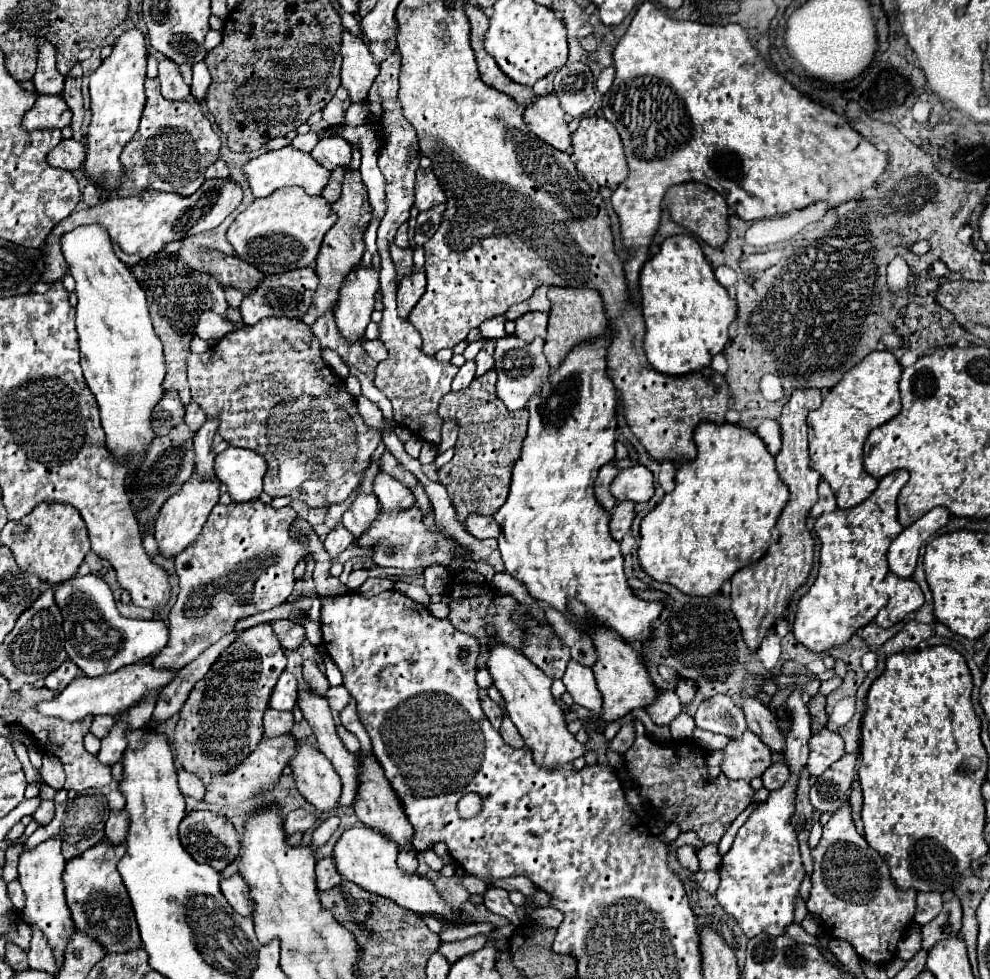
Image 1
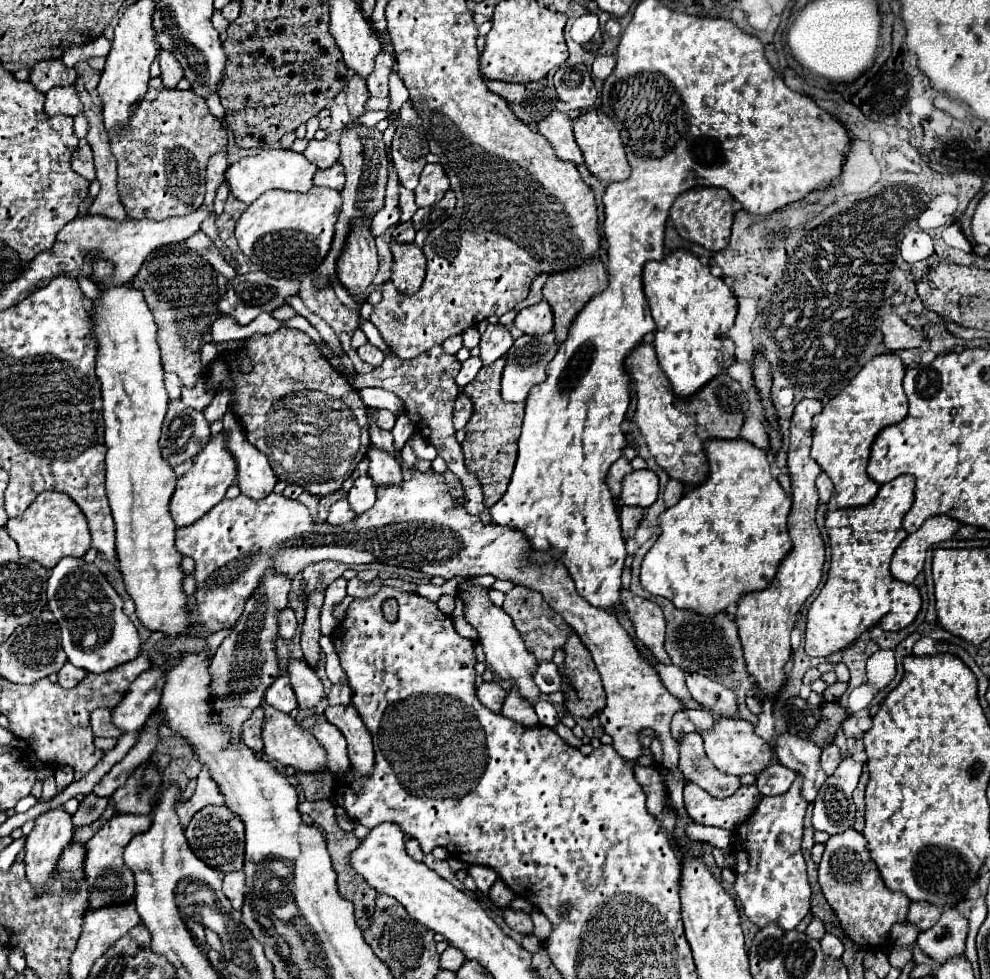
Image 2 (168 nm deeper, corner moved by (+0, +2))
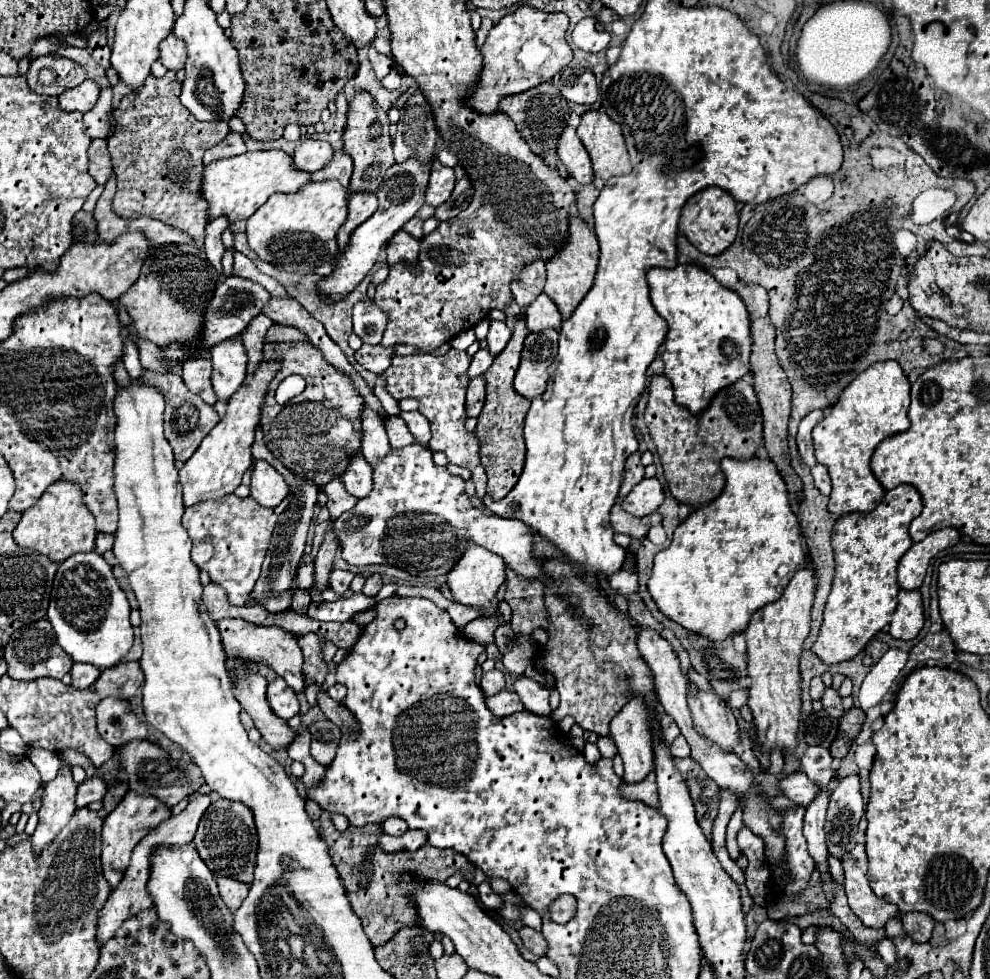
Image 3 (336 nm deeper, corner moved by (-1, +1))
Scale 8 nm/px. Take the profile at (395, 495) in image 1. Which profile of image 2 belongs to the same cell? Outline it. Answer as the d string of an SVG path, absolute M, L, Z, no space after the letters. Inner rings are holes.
M373 444L367 450L369 458L369 476L375 484L401 484L401 466L397 460L385 452L375 448Z

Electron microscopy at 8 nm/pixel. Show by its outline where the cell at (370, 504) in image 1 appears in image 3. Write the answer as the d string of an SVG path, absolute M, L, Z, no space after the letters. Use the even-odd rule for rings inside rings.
M356 455L350 465L348 465L348 471L340 477L346 491L350 495L354 495L356 499L360 497L368 497L370 495L370 489L372 489L372 467L366 463L366 459L362 455Z

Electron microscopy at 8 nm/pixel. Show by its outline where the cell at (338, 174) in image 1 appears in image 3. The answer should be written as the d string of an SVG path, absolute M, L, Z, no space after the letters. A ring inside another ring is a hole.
M338 149L338 151L334 153L332 161L330 161L324 169L320 169L320 171L312 173L312 177L310 177L310 179L312 179L312 181L338 179L338 181L342 183L342 187L348 187L350 177L352 177L352 159L350 159L342 149Z

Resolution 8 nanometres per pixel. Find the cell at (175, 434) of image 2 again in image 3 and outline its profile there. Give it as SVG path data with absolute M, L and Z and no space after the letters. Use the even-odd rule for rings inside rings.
M146 371L146 381L156 385L166 399L166 413L164 413L164 437L168 439L168 443L172 445L174 457L178 461L186 461L192 457L192 453L198 449L198 445L202 443L202 439L210 433L210 429L214 429L214 425L220 421L218 413L212 409L212 405L206 405L198 395L190 393L186 389L186 385L182 383L182 377L176 373L168 373L168 375L158 375L154 371Z

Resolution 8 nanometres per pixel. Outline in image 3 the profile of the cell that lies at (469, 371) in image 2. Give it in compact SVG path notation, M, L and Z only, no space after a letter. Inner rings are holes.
M480 349L480 351L472 357L472 363L470 363L468 371L466 371L468 377L474 379L474 377L484 375L484 371L492 365L492 361L494 361L494 357L488 353L488 349Z

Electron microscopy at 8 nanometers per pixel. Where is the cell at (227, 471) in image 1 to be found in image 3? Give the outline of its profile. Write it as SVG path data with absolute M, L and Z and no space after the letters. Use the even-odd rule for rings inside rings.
M264 459L252 461L252 481L250 481L250 497L254 497L264 507L276 507L288 495L288 485L282 475Z

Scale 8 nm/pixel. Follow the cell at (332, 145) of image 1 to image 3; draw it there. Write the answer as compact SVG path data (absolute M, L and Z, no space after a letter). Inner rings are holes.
M302 139L302 143L294 151L296 167L310 173L326 167L332 157L334 157L332 145L328 141L316 141L316 139Z

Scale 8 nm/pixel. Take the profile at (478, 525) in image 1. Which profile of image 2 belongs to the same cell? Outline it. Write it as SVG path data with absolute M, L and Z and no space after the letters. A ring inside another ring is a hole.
M437 345L427 352L413 358L413 360L399 360L393 352L387 354L381 366L373 368L369 374L359 374L353 378L353 384L357 390L361 388L383 388L395 392L403 402L407 416L411 416L411 422L415 424L417 432L427 438L439 452L439 456L447 462L449 470L461 480L463 490L465 490L465 502L463 506L467 508L469 514L479 516L485 524L491 524L491 514L489 508L483 504L483 488L477 476L473 476L465 468L465 458L461 444L455 438L455 428L453 428L453 406L459 396L459 386L455 384L455 376L461 368L461 362L457 360L457 354L447 354L443 346Z

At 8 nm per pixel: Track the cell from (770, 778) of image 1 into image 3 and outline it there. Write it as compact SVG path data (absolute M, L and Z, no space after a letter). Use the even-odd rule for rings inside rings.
M796 771L796 773L790 773L790 775L784 775L780 781L778 781L778 789L784 797L788 797L790 801L794 803L800 803L800 805L808 805L812 801L812 797L818 793L818 789L814 787L814 783L810 779L806 779L806 775L802 771Z

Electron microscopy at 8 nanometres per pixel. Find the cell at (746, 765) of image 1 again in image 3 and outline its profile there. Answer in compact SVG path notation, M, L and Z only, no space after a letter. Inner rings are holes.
M700 691L696 697L688 697L688 705L698 733L702 733L706 741L722 747L724 753L734 753L734 743L738 743L738 723L724 699L716 693Z

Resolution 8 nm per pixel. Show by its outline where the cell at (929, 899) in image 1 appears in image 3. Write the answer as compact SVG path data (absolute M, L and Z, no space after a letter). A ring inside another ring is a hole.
M920 911L904 913L902 923L904 923L906 935L912 937L912 941L916 943L928 943L932 937L932 929L936 925L936 921L928 913L920 913Z

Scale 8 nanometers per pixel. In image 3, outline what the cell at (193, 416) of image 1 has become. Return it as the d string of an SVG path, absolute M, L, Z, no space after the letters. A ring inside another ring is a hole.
M190 359L182 365L182 379L186 383L186 387L196 393L198 397L202 397L202 401L206 401L208 405L216 403L216 393L212 389L212 361L210 359Z

